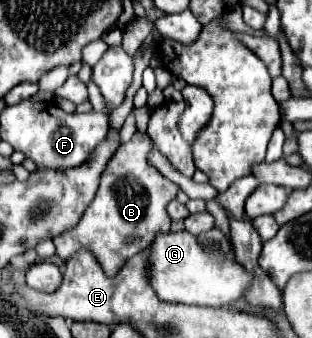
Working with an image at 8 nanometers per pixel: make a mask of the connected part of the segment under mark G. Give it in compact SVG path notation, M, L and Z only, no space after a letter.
M211 228L199 236L191 236L185 230L157 234L151 246L151 286L165 302L219 308L241 300L253 284L253 276L241 268L233 244L219 228Z

